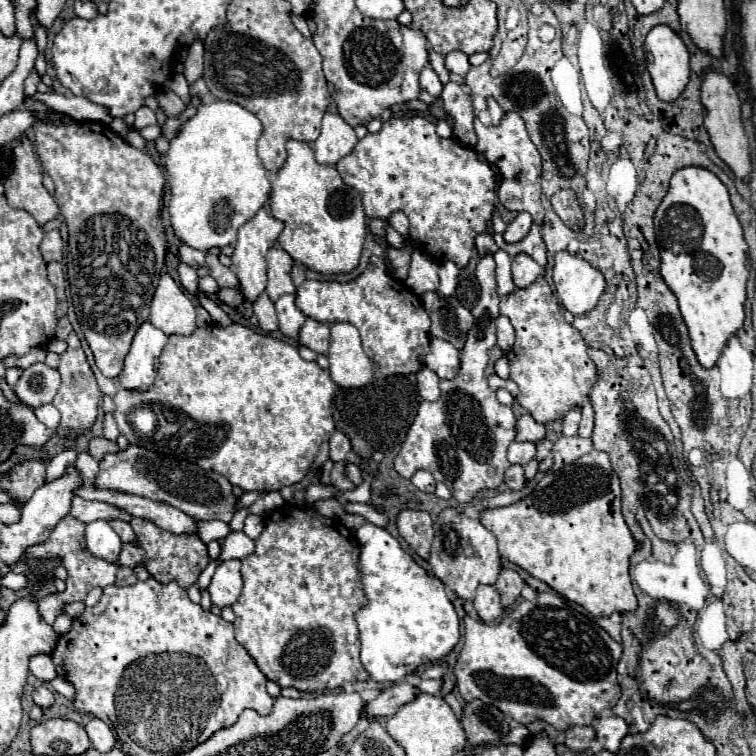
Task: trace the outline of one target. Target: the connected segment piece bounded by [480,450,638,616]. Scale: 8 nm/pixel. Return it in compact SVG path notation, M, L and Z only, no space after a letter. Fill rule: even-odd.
M592 450L590 454L578 458L576 464L564 466L560 472L546 472L546 476L538 482L538 488L528 498L512 506L484 510L480 520L498 538L502 558L546 582L560 596L584 606L594 616L610 616L612 612L624 614L638 608L628 574L630 556L638 544L624 522L620 508L620 482L606 452Z

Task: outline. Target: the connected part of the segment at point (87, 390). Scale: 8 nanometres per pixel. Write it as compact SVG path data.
M70 332L68 340L66 340L68 348L64 354L60 354L60 364L58 364L58 372L62 376L62 384L54 396L54 406L60 410L62 418L60 418L60 424L56 428L56 434L64 440L76 440L78 436L82 436L82 432L90 430L96 422L96 416L98 416L98 402L100 402L100 388L96 384L96 378L90 370L90 364L86 360L86 354L80 346L80 340L76 336L76 332Z

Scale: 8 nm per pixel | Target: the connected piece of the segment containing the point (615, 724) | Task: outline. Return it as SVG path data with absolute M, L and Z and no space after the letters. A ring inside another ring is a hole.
M618 716L598 718L594 722L594 730L596 730L596 740L608 752L616 752L620 748L622 738L628 734L628 724L624 722L624 718L618 718Z

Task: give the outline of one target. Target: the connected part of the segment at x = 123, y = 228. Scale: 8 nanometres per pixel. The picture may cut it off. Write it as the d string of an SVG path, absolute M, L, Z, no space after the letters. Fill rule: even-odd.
M70 122L66 126L50 126L50 124L36 124L34 126L34 146L36 146L36 152L40 156L40 162L44 166L44 170L50 174L50 178L54 180L54 186L56 186L56 192L54 192L54 198L56 198L56 204L60 208L60 214L64 216L66 224L68 224L68 234L70 234L70 240L68 240L68 252L66 254L66 268L68 268L68 280L70 280L70 290L72 290L72 304L74 304L74 310L76 310L76 316L80 320L80 328L82 328L82 334L86 338L86 342L90 344L90 350L96 358L96 366L100 368L100 372L106 376L106 378L118 378L122 368L124 368L124 356L128 354L130 350L130 344L132 344L132 338L136 334L136 330L140 328L142 322L148 320L148 314L150 314L150 300L152 300L152 294L158 286L158 280L160 280L160 274L162 274L162 268L164 268L164 254L166 254L166 242L164 242L164 230L160 226L160 200L162 200L162 190L164 190L164 174L162 170L158 168L158 164L142 150L126 144L122 140L122 136L118 136L108 124L102 124L102 122ZM130 290L138 292L142 296L142 306L122 306L122 300L124 300L124 294ZM106 292L112 292L114 294L114 306L104 306L104 294Z

